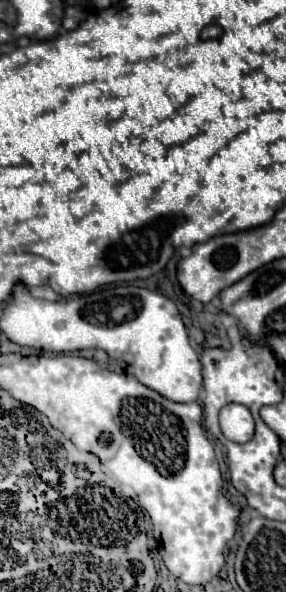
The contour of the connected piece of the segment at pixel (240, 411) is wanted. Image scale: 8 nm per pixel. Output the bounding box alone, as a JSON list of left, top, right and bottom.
[219,403,255,443]

